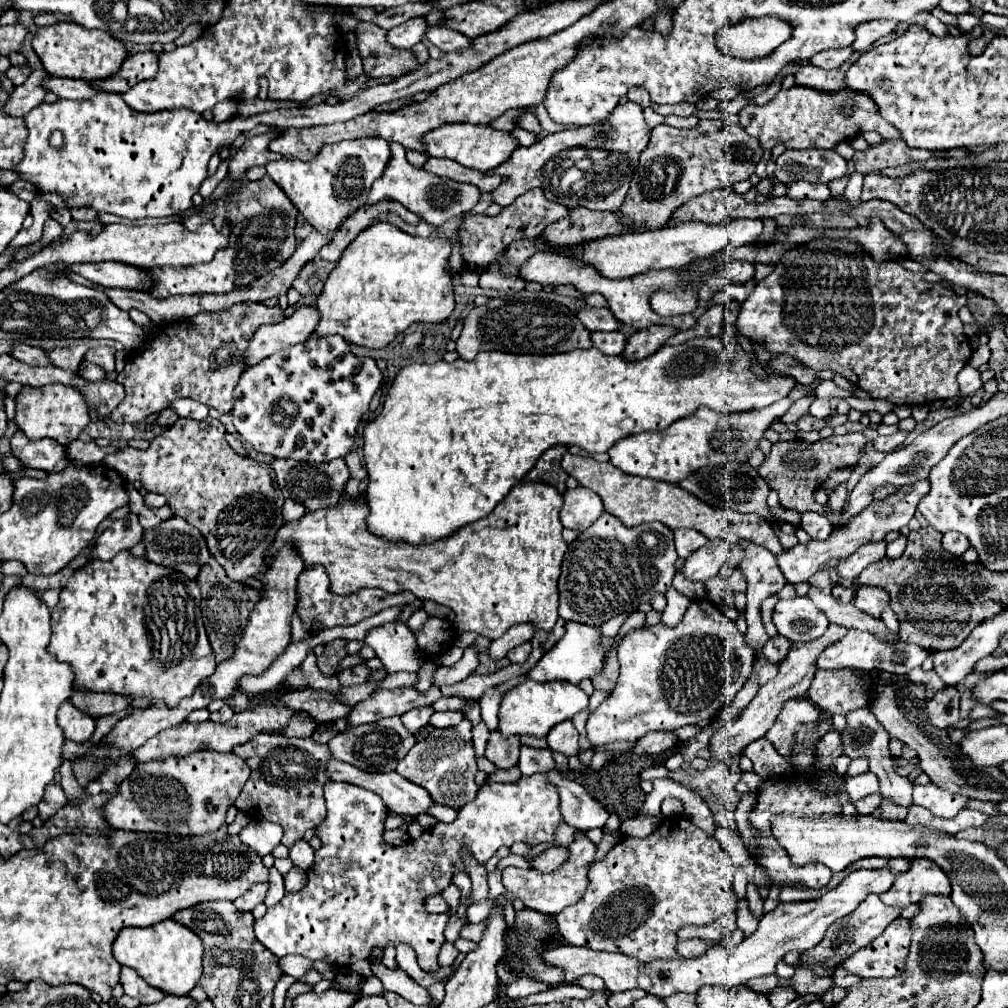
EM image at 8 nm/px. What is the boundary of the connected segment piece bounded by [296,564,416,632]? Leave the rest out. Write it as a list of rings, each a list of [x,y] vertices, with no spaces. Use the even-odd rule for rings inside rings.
[[[316,564],[312,568],[306,568],[300,576],[298,576],[298,606],[296,606],[296,614],[302,620],[304,628],[308,632],[312,632],[314,624],[318,624],[320,628],[334,628],[334,626],[354,626],[358,622],[362,622],[368,616],[374,616],[378,612],[382,612],[384,608],[390,606],[404,606],[408,602],[412,602],[416,596],[412,596],[410,592],[400,592],[400,594],[386,594],[384,590],[358,590],[354,594],[348,596],[340,596],[334,594],[330,590],[330,578],[324,570],[322,564]]]

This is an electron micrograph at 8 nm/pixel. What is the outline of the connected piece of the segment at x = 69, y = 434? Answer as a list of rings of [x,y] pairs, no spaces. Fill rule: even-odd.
[[[50,384],[44,388],[24,386],[24,390],[16,396],[16,424],[20,430],[26,432],[30,440],[54,438],[66,446],[78,438],[78,434],[86,428],[88,422],[90,422],[90,412],[86,400],[72,386],[64,384]]]

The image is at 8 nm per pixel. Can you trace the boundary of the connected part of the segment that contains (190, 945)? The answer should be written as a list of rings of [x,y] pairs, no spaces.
[[[164,920],[164,922],[148,926],[148,928],[124,928],[114,940],[114,958],[122,966],[128,966],[128,968],[136,970],[150,986],[162,988],[164,992],[176,994],[176,996],[188,994],[198,984],[198,980],[202,976],[202,950],[204,948],[200,944],[200,938],[176,920]]]

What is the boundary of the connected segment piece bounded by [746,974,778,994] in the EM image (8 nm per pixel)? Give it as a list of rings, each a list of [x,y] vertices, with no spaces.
[[[770,974],[770,976],[764,976],[762,980],[748,980],[746,982],[748,986],[752,986],[752,988],[758,988],[760,992],[770,992],[772,988],[776,988],[776,984],[778,984],[778,976],[776,974]]]

